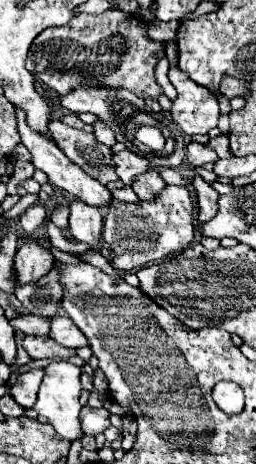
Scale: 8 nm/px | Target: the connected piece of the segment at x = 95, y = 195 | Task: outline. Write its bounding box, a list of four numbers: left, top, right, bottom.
[16,111,112,209]

